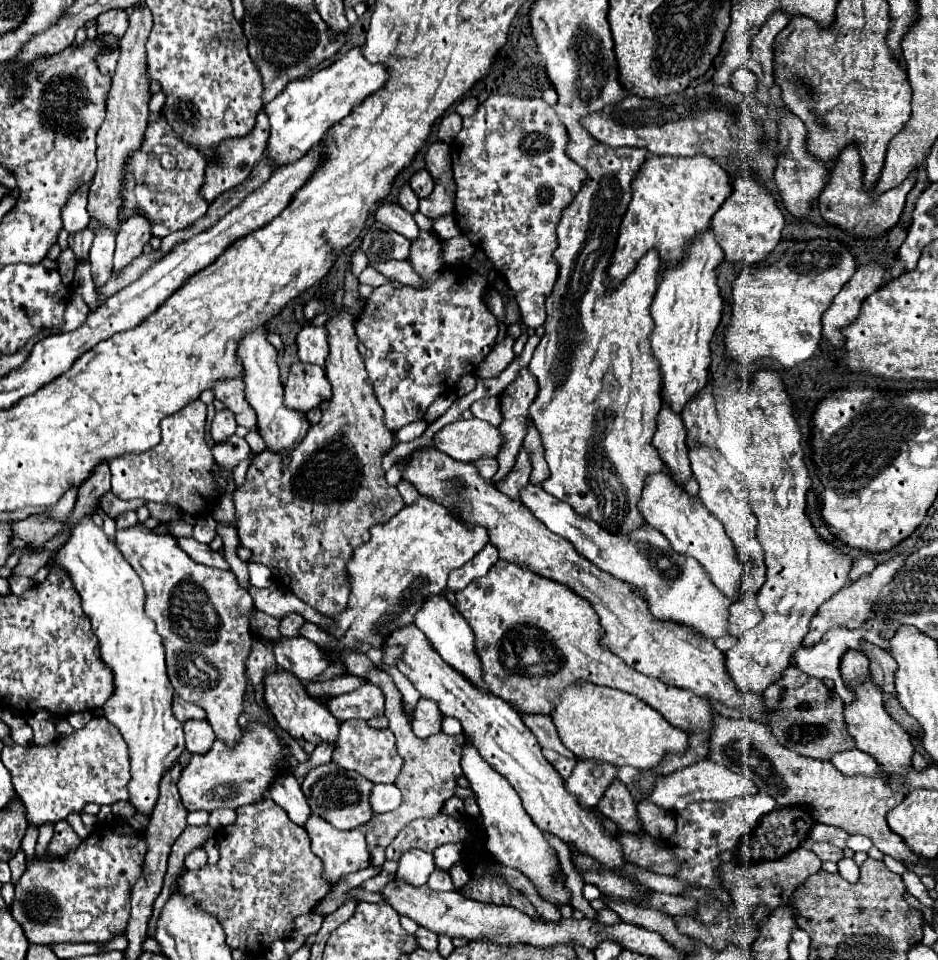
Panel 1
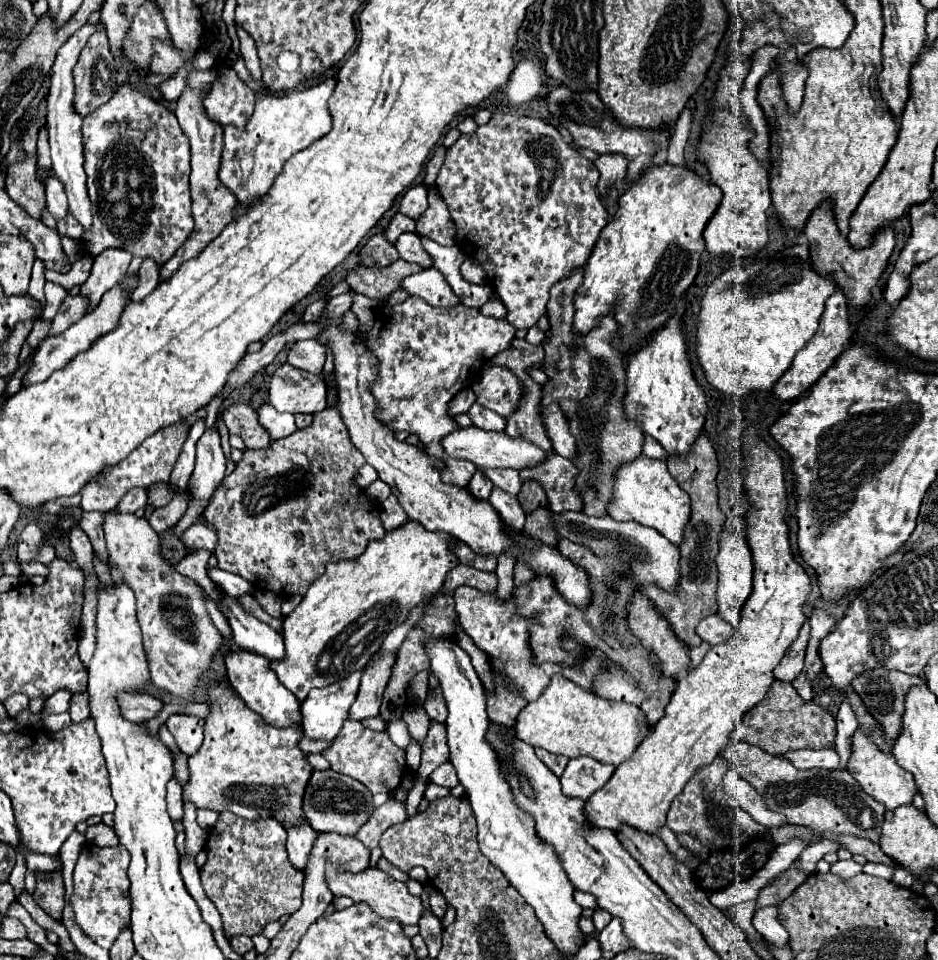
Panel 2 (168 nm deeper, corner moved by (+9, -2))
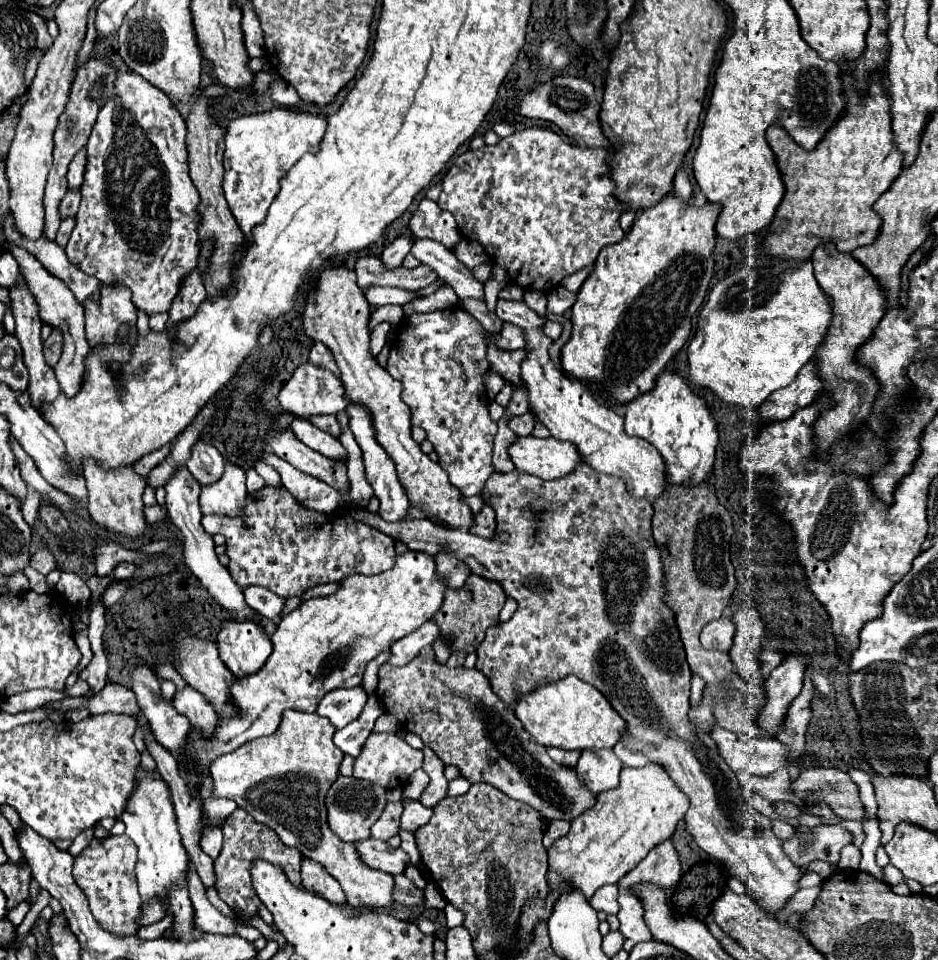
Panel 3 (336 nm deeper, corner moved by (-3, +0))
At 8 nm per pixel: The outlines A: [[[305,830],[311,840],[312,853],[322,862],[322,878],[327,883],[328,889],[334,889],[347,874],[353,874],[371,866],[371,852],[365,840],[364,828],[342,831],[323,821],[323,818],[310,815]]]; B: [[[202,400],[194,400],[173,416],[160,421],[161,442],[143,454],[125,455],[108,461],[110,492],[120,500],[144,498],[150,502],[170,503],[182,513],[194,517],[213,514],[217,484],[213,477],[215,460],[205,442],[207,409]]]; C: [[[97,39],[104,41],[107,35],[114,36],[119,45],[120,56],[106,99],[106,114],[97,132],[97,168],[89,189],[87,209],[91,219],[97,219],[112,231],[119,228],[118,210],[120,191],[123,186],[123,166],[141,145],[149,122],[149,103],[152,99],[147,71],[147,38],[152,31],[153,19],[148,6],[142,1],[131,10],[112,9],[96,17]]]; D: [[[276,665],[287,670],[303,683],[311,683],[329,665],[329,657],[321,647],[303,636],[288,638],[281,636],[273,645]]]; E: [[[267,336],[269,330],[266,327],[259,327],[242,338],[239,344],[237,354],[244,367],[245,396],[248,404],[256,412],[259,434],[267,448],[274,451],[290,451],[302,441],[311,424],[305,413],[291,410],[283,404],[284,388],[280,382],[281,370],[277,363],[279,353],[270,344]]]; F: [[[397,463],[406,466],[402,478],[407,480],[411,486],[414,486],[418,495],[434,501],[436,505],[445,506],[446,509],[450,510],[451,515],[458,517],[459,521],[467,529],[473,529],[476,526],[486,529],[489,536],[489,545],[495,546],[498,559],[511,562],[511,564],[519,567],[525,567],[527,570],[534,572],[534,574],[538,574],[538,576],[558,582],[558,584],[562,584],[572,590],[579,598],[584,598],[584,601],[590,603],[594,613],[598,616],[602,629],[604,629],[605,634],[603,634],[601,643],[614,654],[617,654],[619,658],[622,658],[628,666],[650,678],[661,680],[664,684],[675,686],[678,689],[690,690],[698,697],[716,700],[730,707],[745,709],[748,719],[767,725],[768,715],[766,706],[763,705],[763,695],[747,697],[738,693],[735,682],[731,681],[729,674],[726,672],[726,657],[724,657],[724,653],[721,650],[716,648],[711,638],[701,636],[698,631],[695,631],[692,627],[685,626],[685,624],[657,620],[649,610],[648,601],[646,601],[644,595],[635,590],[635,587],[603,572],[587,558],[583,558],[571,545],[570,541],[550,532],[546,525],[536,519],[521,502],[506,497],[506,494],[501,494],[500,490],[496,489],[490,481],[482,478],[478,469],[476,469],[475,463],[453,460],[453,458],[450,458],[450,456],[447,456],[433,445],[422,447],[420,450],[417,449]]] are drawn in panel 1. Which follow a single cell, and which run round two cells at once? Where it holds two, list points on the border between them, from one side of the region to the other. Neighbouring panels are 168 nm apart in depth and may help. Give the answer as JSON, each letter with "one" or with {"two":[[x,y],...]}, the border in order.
{"A":"one","B":"one","C":{"two":[[129,11],[126,15],[125,31],[117,41]]},"D":"one","E":"one","F":"one"}

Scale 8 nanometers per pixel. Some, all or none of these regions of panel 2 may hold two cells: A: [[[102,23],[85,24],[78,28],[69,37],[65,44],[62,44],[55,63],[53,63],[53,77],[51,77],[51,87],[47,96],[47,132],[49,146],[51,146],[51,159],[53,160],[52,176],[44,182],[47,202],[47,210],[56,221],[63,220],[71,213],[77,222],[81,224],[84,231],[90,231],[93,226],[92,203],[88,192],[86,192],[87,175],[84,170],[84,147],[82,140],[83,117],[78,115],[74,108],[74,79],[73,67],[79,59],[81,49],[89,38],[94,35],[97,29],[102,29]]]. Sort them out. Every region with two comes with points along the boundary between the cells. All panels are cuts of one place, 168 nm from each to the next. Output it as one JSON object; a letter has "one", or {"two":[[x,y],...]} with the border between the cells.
{"A":{"two":[[52,174],[62,183],[70,212]]}}

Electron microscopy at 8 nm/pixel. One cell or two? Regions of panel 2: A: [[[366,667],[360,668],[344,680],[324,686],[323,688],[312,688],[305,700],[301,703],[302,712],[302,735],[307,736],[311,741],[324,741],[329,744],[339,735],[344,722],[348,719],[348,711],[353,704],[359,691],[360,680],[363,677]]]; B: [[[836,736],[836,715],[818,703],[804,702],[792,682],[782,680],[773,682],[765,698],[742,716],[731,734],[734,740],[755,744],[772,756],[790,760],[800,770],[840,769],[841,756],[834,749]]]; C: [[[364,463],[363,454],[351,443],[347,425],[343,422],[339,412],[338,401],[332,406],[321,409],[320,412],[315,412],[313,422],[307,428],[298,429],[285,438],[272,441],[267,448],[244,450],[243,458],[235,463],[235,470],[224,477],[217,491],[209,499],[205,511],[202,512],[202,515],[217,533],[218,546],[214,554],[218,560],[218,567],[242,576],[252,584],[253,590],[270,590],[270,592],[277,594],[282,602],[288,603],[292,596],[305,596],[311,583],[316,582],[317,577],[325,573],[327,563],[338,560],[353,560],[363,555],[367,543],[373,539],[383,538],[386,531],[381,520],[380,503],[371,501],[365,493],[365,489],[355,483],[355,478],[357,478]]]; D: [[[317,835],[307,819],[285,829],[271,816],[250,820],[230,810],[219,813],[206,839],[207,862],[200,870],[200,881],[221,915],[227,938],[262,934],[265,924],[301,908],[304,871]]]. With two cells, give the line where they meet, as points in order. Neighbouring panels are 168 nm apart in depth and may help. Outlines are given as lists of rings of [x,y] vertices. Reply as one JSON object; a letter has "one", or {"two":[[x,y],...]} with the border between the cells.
{"A":"one","B":{"two":[[833,748],[800,748],[787,751],[781,756]]},"C":"one","D":{"two":[[286,829],[285,846],[288,860],[294,867],[303,871]]}}

